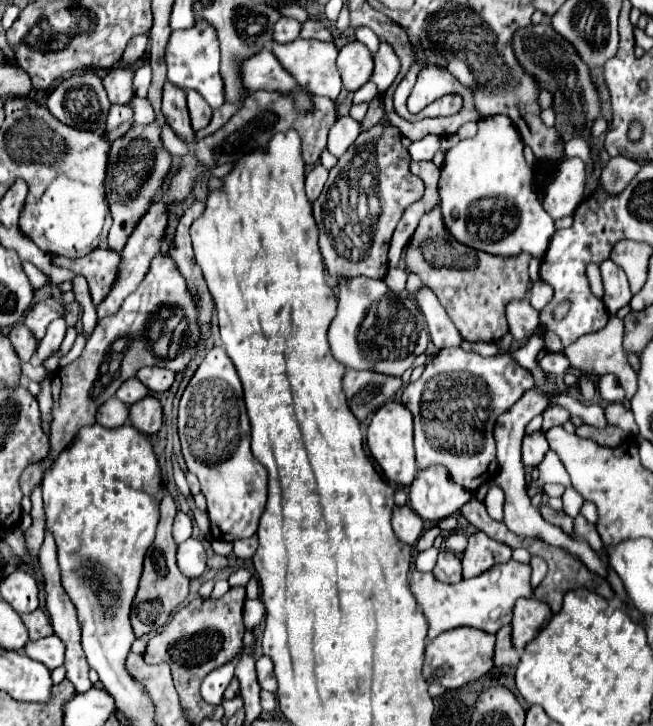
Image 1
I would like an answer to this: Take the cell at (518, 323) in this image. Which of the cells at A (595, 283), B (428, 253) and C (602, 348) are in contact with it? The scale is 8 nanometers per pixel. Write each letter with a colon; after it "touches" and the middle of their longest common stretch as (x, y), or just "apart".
A: apart
B: touches (505, 311)
C: apart

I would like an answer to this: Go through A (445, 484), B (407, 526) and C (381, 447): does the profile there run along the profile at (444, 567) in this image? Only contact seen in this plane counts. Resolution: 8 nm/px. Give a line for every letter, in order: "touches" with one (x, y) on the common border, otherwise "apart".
A: apart
B: apart
C: apart

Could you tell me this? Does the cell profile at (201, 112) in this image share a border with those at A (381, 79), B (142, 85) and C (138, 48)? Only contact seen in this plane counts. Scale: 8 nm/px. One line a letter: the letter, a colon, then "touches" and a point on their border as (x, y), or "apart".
A: apart
B: apart
C: apart

